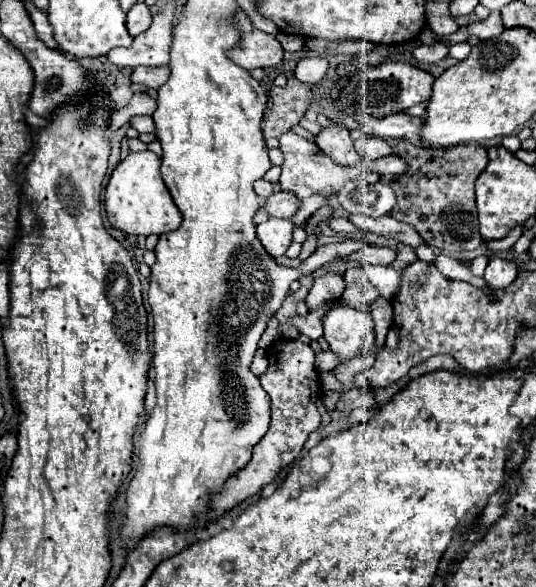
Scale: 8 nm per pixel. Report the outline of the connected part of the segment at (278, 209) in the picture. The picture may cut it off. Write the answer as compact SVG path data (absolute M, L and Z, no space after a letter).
M276 190L268 202L266 208L272 216L276 218L292 218L302 206L302 200L296 198L292 192L284 192L284 190Z

